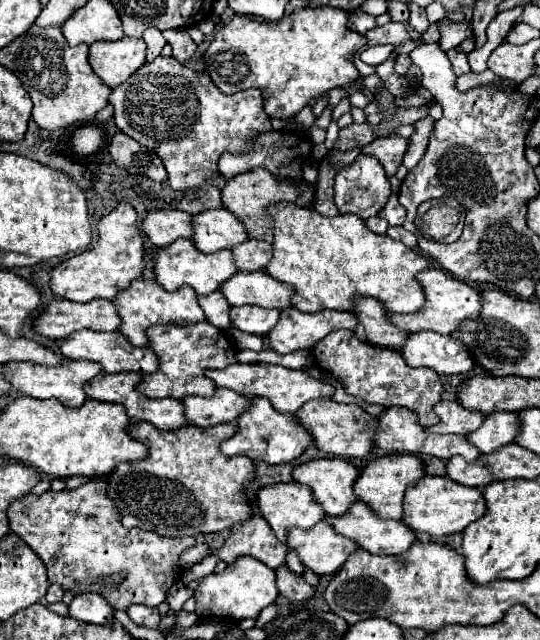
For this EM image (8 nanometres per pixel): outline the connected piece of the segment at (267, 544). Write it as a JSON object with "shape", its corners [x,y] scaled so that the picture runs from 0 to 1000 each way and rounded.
{"shape":[[[469,803],[450,819],[435,819],[424,844],[417,844],[409,859],[402,859],[402,869],[420,884],[428,884],[443,869],[469,869],[483,872],[483,878],[506,891],[528,881],[528,866],[531,853],[509,841],[502,822],[483,809],[483,803]]]}

